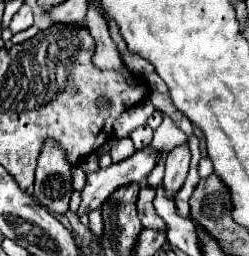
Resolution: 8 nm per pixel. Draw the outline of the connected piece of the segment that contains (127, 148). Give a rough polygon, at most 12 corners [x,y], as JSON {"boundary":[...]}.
{"boundary":[[120,138],[112,146],[112,162],[126,160],[134,152],[130,138]]}

